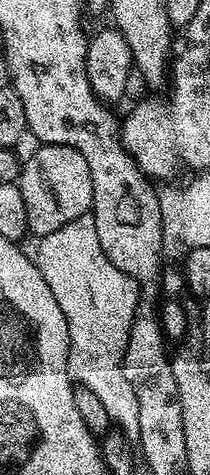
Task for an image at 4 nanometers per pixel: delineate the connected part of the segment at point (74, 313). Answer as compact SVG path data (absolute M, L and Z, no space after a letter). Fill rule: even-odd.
M86 215L59 227L59 231L51 231L51 235L40 238L36 242L35 260L43 279L47 279L47 287L51 287L51 295L55 295L55 303L59 303L59 311L63 311L63 319L67 319L69 332L69 376L77 385L87 387L103 403L103 411L109 413L110 422L130 439L139 435L139 399L135 399L135 387L123 375L123 355L127 351L129 332L133 320L139 312L139 302L143 293L139 282L128 277L103 251L99 243L99 231L95 231L92 216Z

